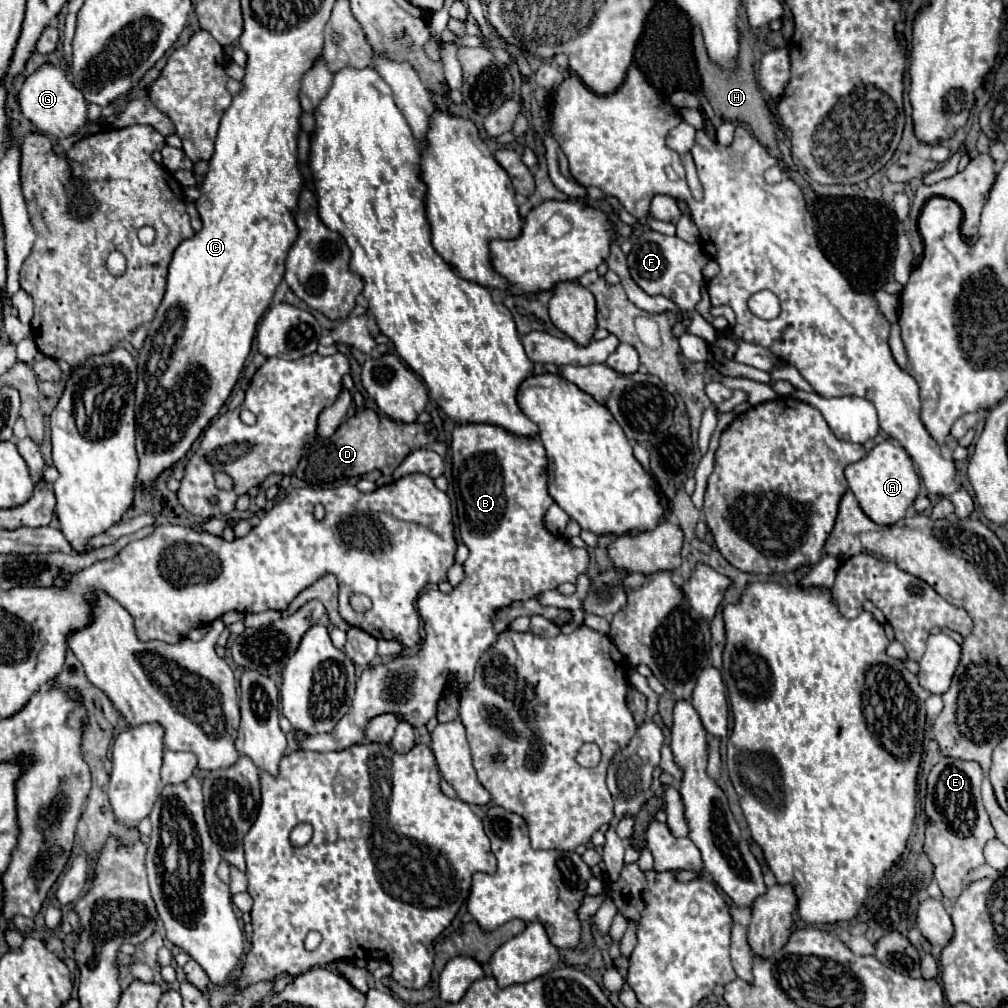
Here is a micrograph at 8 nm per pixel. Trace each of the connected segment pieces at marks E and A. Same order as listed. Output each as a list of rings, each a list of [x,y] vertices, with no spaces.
[[[946,758],[928,774],[928,796],[926,796],[926,814],[930,818],[926,828],[926,844],[924,852],[930,856],[934,868],[936,882],[946,898],[958,898],[964,880],[968,874],[984,864],[984,844],[994,838],[994,828],[988,820],[988,814],[982,806],[980,784],[982,784],[982,768],[978,762]]]
[[[890,440],[876,444],[866,454],[866,458],[846,466],[844,474],[846,474],[850,490],[858,498],[858,504],[862,506],[862,512],[880,526],[888,526],[888,524],[894,524],[900,518],[904,518],[904,514],[908,512],[908,508],[912,506],[912,502],[920,490],[920,480],[914,470],[912,458],[908,456],[908,452],[904,448],[892,446]]]

